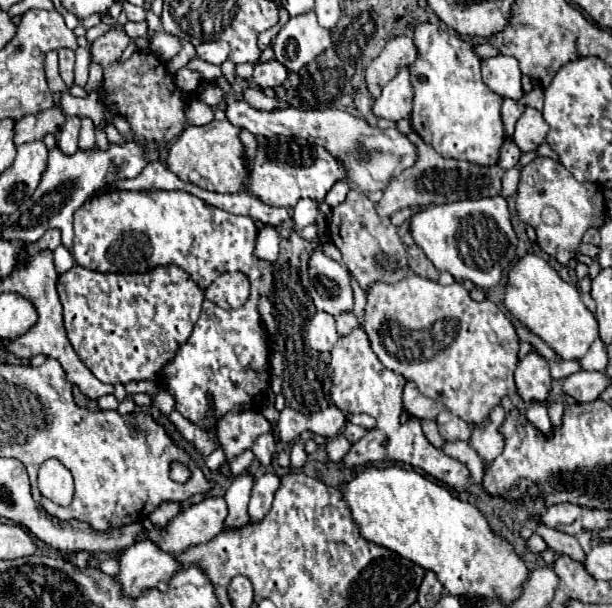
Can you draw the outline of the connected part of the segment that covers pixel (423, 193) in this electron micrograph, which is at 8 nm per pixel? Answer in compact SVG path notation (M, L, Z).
M411 133L409 139L419 147L419 159L417 163L403 171L399 177L389 181L389 185L383 191L381 201L377 203L377 213L381 217L391 217L395 211L425 203L451 203L457 199L479 199L479 197L493 197L501 193L501 167L477 167L469 161L457 161L457 159L445 159L439 153L433 151L417 133Z

